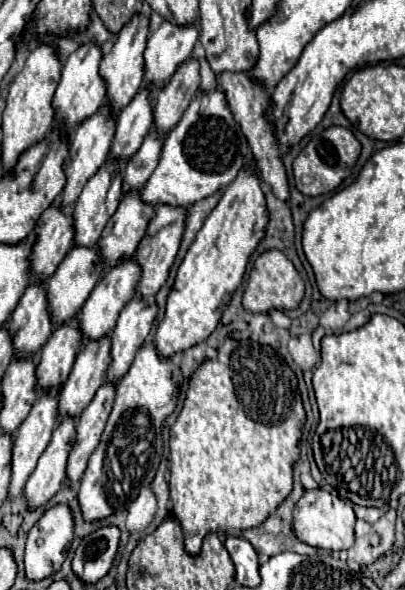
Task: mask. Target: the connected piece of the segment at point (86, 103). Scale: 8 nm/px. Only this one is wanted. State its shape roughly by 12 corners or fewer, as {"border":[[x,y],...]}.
{"border":[[95,42],[67,60],[55,92],[67,132],[107,98]]}

